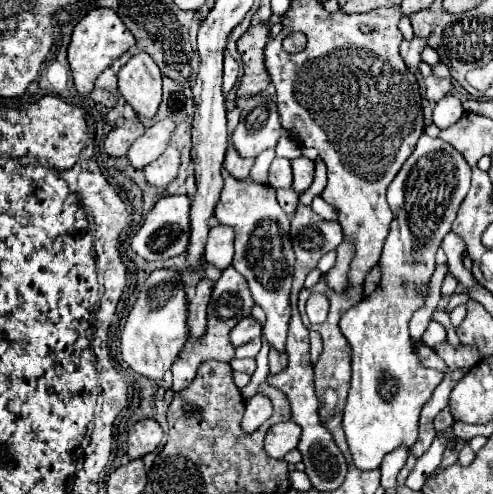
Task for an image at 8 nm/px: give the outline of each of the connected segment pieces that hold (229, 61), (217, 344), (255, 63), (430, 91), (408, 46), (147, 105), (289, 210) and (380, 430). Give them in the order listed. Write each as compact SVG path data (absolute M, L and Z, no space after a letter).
M226 54L224 58L224 94L228 94L232 90L232 86L236 84L236 78L238 78L238 62Z
M228 266L222 272L222 276L216 280L214 290L212 290L212 296L210 296L210 306L208 306L208 332L206 332L206 336L202 340L198 340L198 342L187 341L176 358L176 362L172 364L172 374L174 374L174 386L172 386L172 390L174 392L180 392L180 390L188 388L188 384L192 384L192 380L196 378L198 366L202 362L212 360L212 358L218 358L220 362L230 362L234 358L234 348L232 348L232 344L228 340L228 332L242 318L246 318L252 312L252 306L254 306L254 300L250 296L246 278L240 272L236 272L234 266Z
M252 24L248 32L238 40L238 52L244 62L244 76L236 90L238 102L246 100L248 96L260 94L268 84L268 72L264 68L264 46L268 42L268 26L266 24Z
M434 74L426 78L426 98L430 104L436 104L438 100L442 100L446 94L450 94L450 90L452 90L452 80L444 80Z
M414 36L412 40L402 40L402 44L400 44L400 54L402 54L406 66L408 66L412 72L418 70L418 64L422 62L422 50L424 50L426 46L428 46L428 42L426 42L424 38L418 38L418 36Z
M138 52L120 68L118 92L138 116L152 118L156 114L162 100L162 76L146 52Z
M278 188L276 190L276 196L278 196L278 202L284 208L284 212L288 216L292 216L294 210L296 210L296 206L298 206L298 194L292 188L282 188L282 190Z
M426 134L420 136L412 156L404 162L392 184L388 186L388 204L394 212L394 220L390 226L390 234L386 238L380 268L382 268L382 284L360 304L352 306L340 318L340 332L348 340L352 348L352 386L348 392L348 402L342 414L342 428L346 434L346 442L358 470L376 470L382 466L382 460L392 450L406 446L412 448L418 440L418 416L424 402L432 396L434 388L444 378L442 372L428 370L420 366L416 350L412 348L408 322L412 314L424 306L424 300L418 296L416 286L426 284L434 274L434 256L440 248L442 238L450 232L450 226L456 218L458 206L470 190L470 166L450 144L440 138L430 138Z

